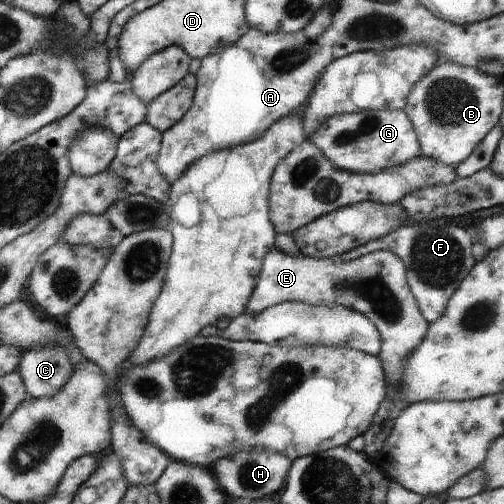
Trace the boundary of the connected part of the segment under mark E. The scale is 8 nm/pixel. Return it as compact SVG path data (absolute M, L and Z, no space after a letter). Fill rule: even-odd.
M274 247L265 255L256 280L247 305L248 313L262 313L266 308L282 302L297 301L309 306L341 305L366 316L381 337L378 358L388 382L388 395L394 393L403 399L399 388L403 361L420 345L428 333L429 324L409 290L405 267L395 255L387 251L375 251L354 261L342 261L338 257L318 259L302 254L291 256Z

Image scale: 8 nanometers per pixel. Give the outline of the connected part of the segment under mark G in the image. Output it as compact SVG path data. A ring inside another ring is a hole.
M395 109L364 110L351 114L336 114L328 118L308 139L334 164L335 168L358 173L380 173L393 165L405 164L421 154L416 132L408 116Z

